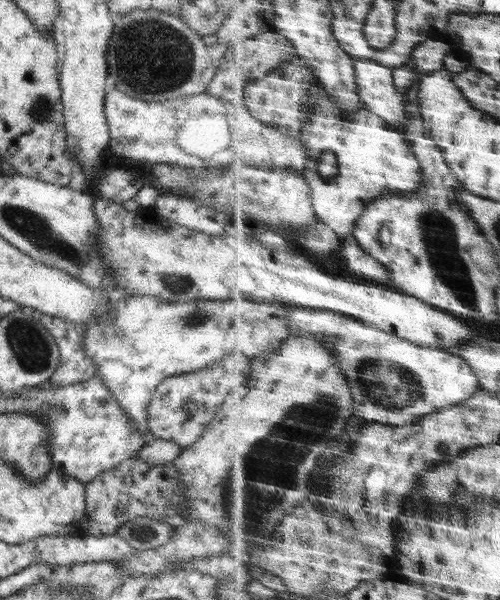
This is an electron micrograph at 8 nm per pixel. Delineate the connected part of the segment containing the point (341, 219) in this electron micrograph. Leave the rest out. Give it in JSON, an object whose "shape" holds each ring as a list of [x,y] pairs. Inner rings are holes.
{"shape":[[[323,82],[317,84],[317,88],[313,84],[311,95],[317,105],[315,114],[299,135],[309,151],[305,176],[313,190],[314,209],[319,219],[345,238],[356,231],[358,222],[373,200],[385,194],[409,194],[419,190],[425,173],[412,144],[385,118],[368,107],[351,112],[337,106],[335,94],[331,94]],[[326,151],[334,151],[339,158],[339,175],[333,179],[325,179],[319,171],[319,159]]]}

